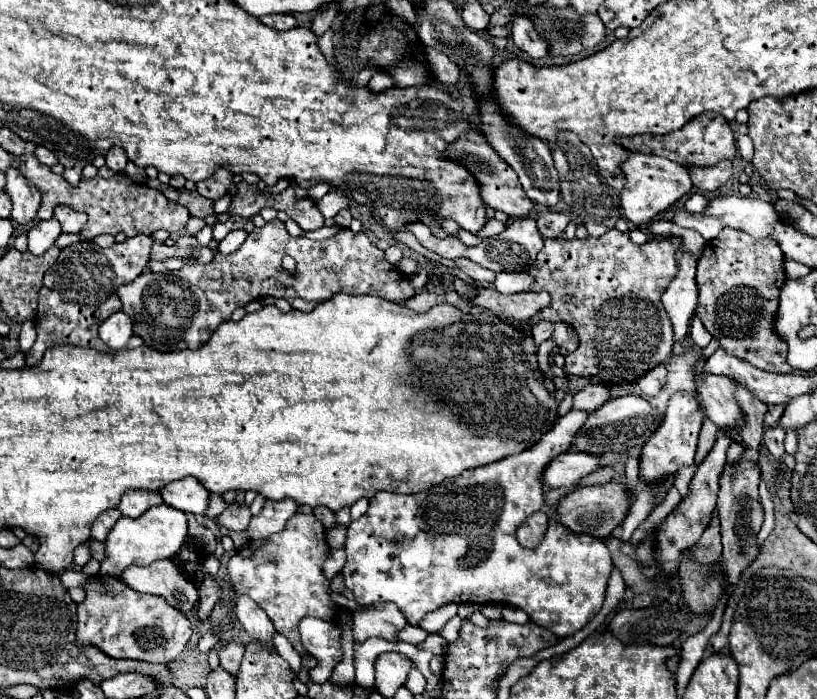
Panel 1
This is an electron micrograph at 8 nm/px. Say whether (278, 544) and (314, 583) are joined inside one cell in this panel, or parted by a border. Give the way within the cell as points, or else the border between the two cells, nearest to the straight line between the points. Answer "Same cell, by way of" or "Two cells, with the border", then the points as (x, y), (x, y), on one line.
Same cell, by way of (293, 567)

